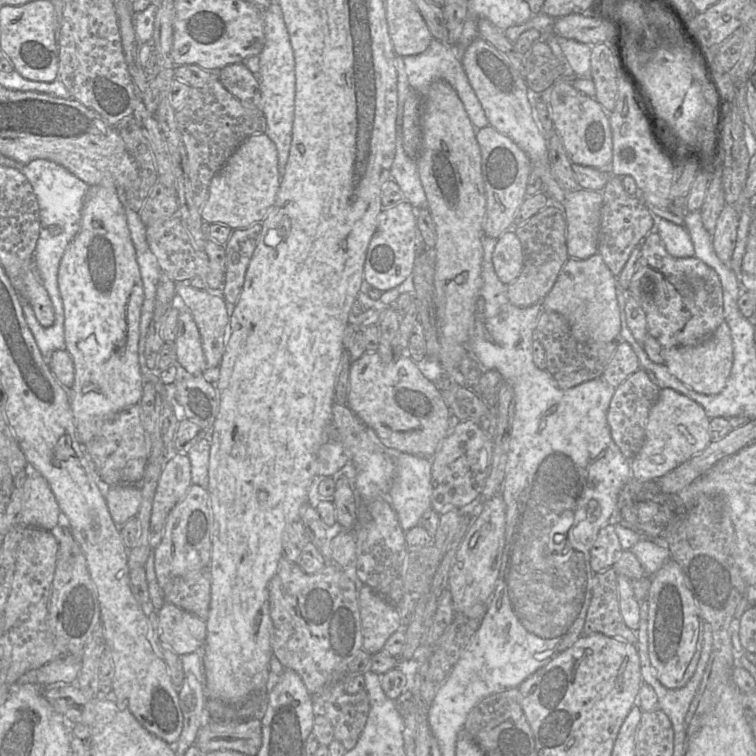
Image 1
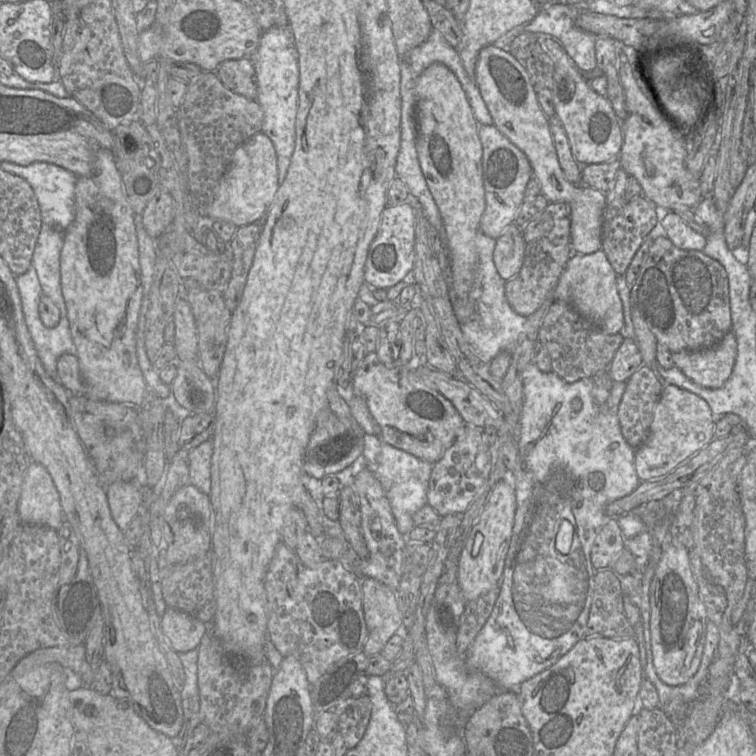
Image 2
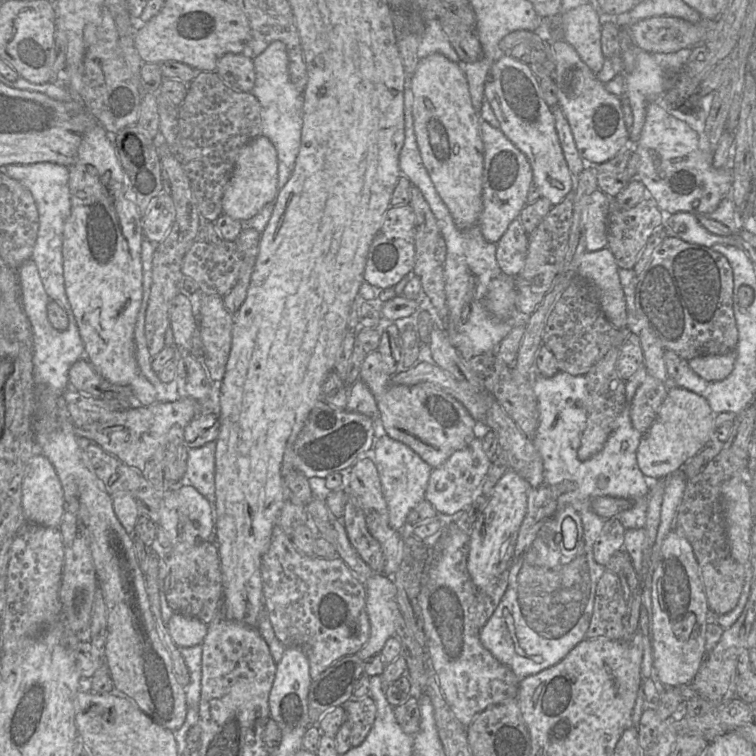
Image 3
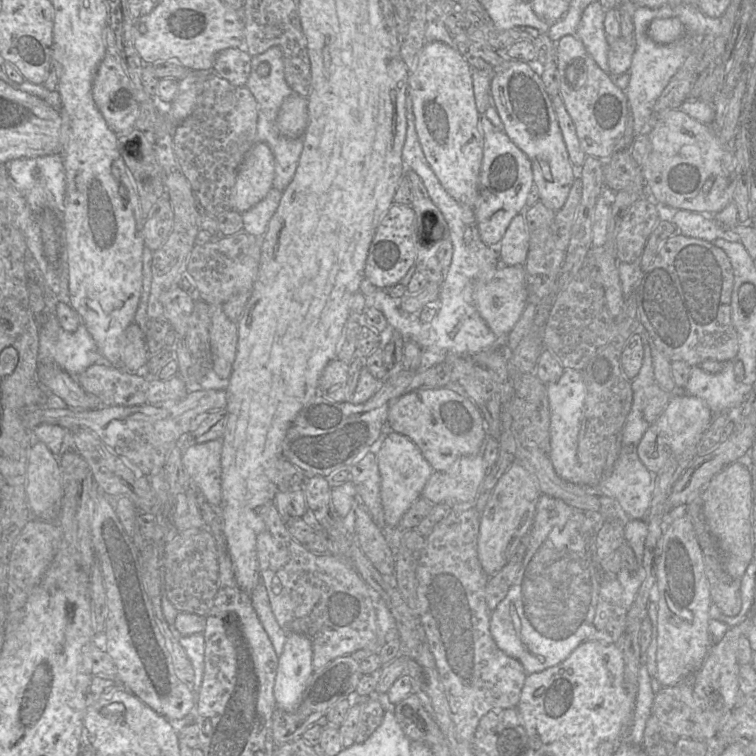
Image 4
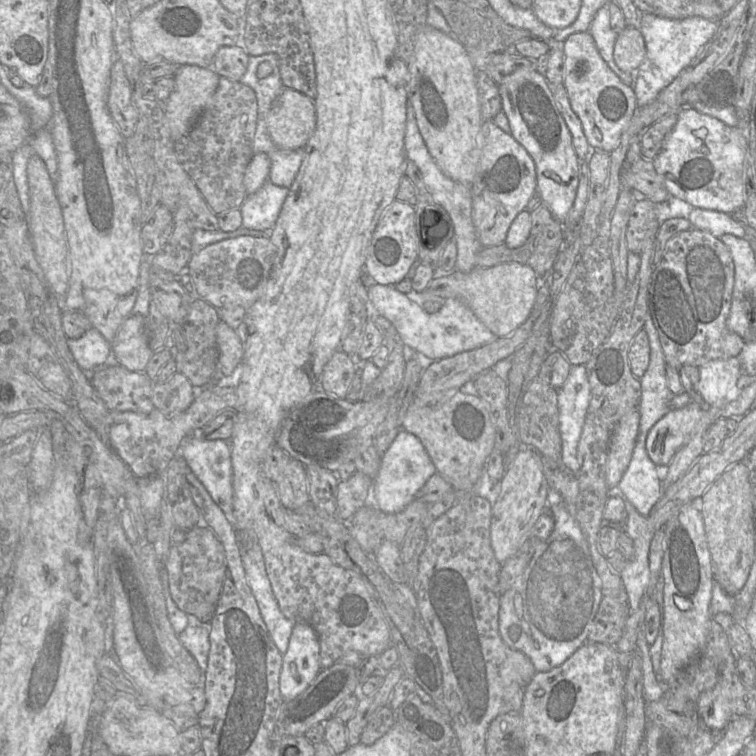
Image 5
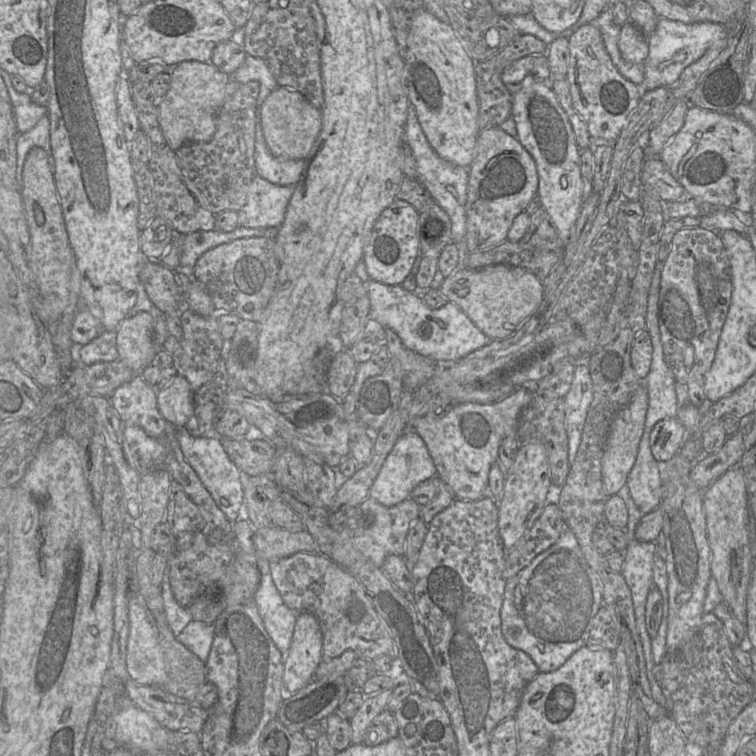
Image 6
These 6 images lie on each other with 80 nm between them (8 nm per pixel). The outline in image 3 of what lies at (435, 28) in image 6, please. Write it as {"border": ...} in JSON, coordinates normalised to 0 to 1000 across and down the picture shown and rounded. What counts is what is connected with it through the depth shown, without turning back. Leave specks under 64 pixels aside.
{"border":[[[574,70],[554,78],[544,115],[549,179],[570,239],[606,303],[632,298],[638,279],[639,189],[635,155],[624,140],[615,98],[607,83]]]}

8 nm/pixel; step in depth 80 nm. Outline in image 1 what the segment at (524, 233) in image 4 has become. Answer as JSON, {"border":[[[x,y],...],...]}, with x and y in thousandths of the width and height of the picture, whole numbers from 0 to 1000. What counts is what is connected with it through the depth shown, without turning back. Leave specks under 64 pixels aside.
{"border":[[[680,303],[668,306],[652,332],[651,348],[660,370],[673,377],[692,356],[692,329]]]}

